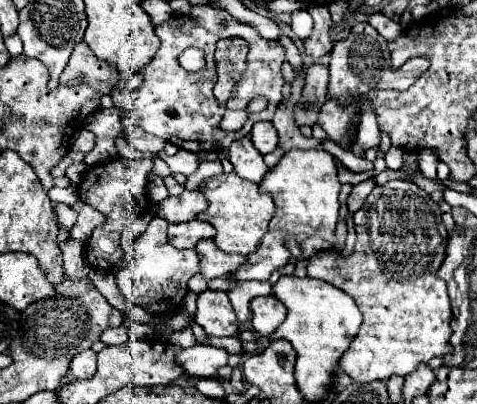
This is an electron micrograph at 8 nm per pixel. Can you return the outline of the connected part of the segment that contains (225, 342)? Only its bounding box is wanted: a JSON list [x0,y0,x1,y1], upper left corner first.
[208,337,244,355]

